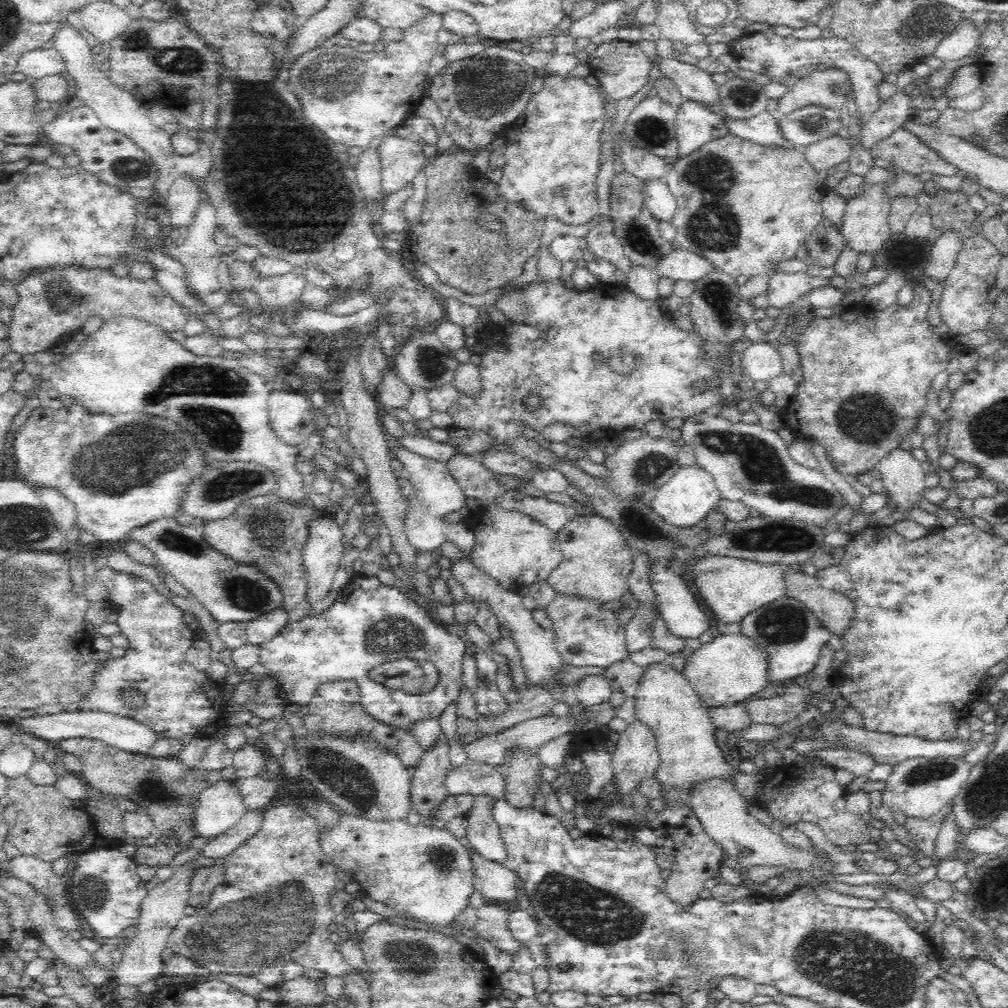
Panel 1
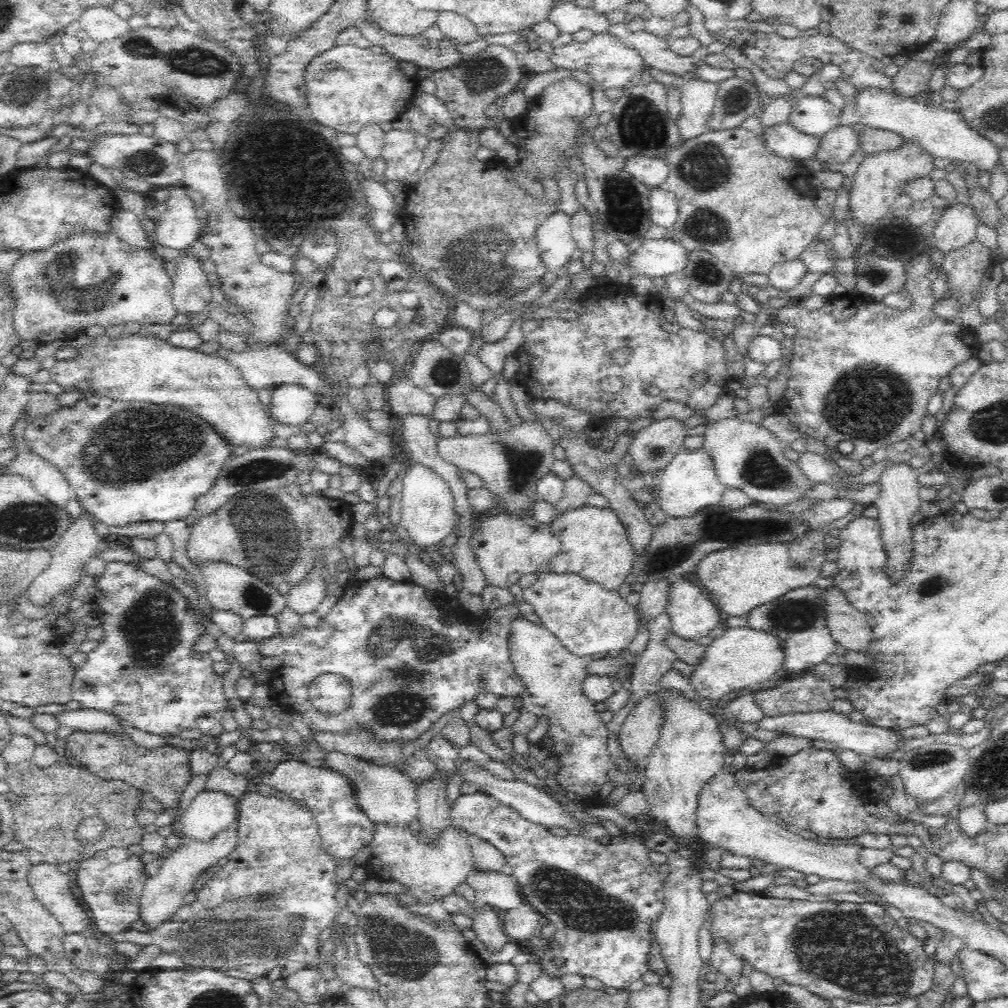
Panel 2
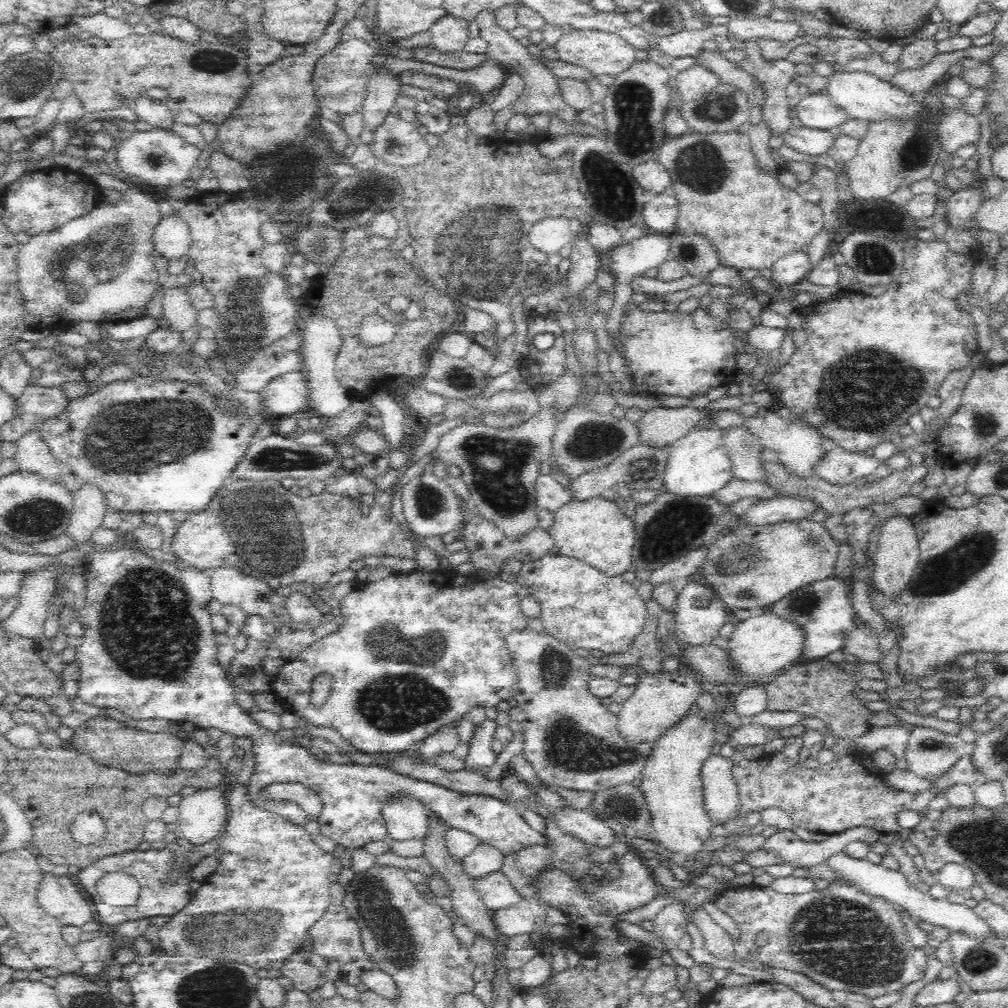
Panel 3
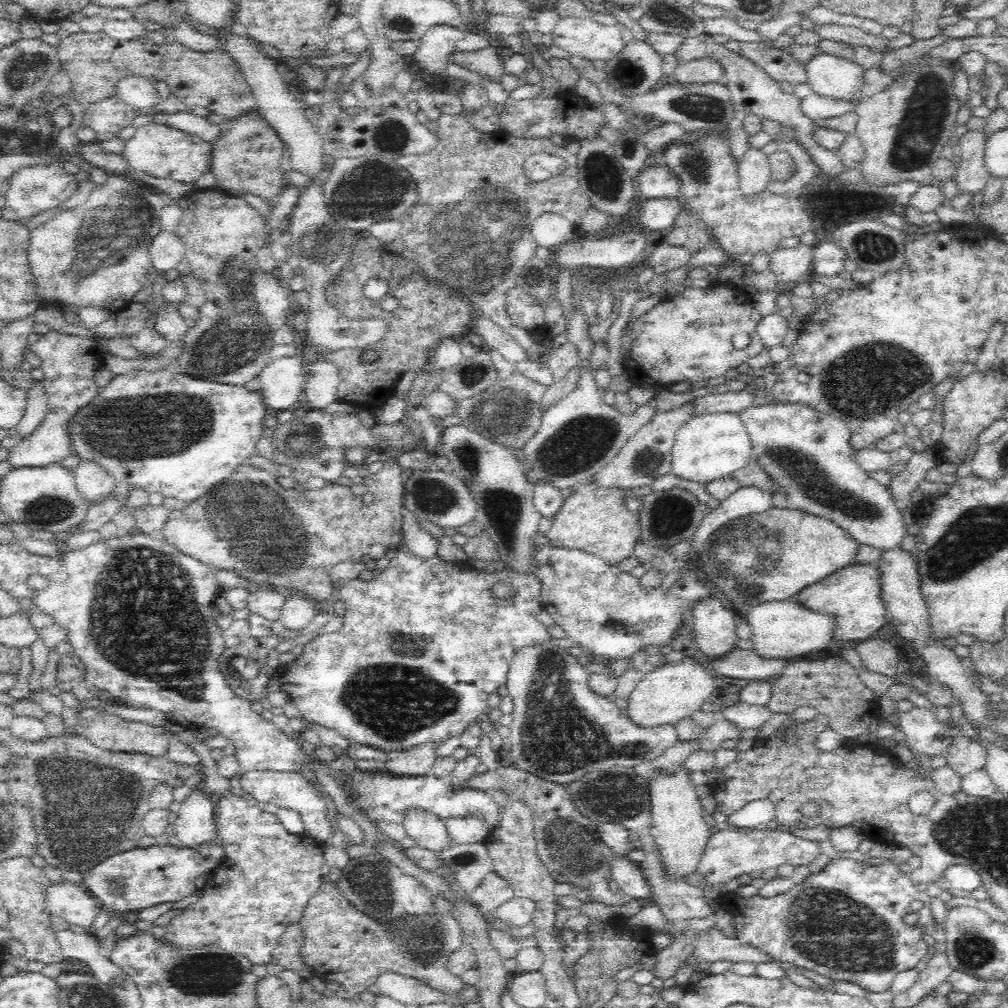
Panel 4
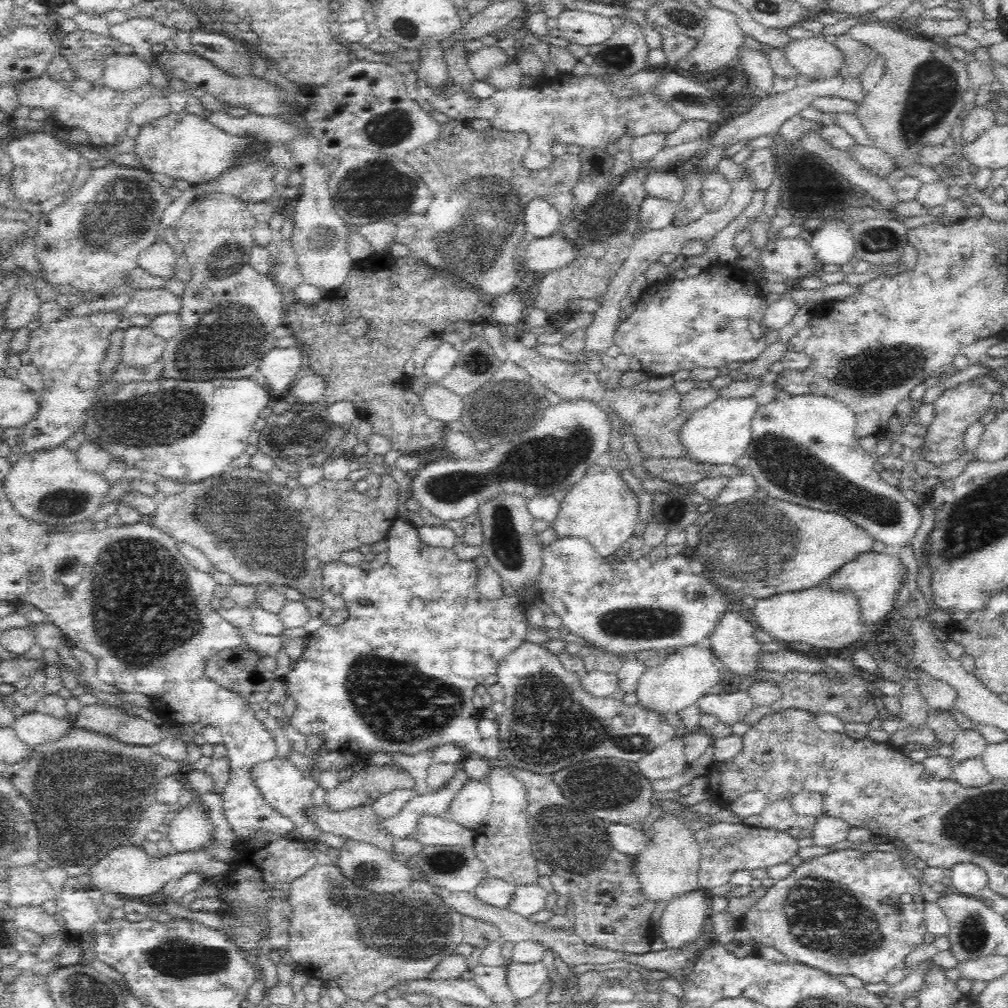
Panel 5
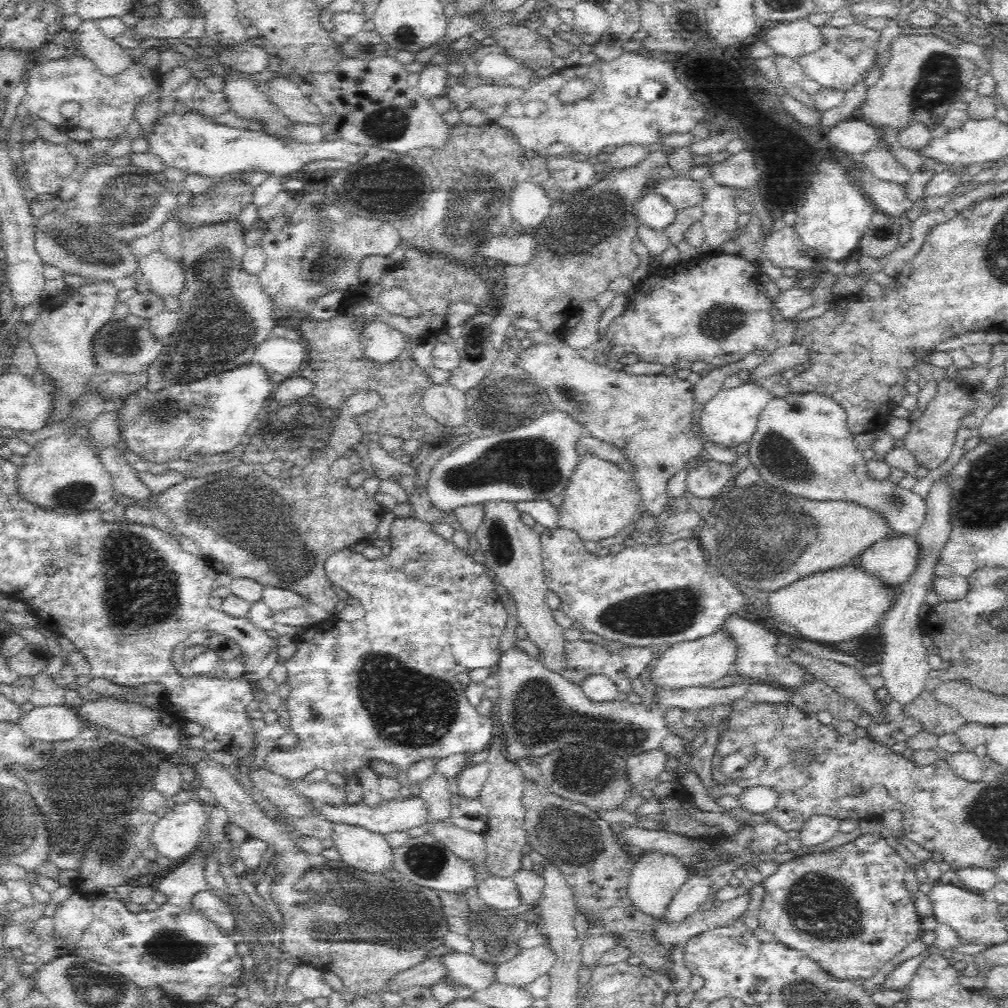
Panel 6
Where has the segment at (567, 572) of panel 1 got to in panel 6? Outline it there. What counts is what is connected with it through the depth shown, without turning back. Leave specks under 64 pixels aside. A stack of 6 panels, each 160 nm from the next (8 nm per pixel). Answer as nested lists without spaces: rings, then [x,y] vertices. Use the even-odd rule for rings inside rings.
[[[584,453],[584,456],[580,456],[578,466],[561,498],[563,502],[557,509],[557,528],[572,530],[583,541],[591,542],[619,536],[625,527],[633,524],[634,515],[638,512],[638,506],[641,506],[640,491],[631,474],[625,472],[616,462],[603,460],[594,453]]]

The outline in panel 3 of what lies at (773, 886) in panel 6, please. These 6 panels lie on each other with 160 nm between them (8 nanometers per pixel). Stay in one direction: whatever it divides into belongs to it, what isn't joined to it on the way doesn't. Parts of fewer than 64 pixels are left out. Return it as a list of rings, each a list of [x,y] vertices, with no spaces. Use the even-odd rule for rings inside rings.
[[[836,875],[834,876],[834,880],[828,883],[828,888],[824,888],[824,890],[815,888],[804,894],[782,894],[774,892],[770,887],[754,885],[749,887],[727,888],[721,893],[715,894],[713,900],[718,909],[725,912],[728,916],[731,916],[738,923],[740,930],[744,932],[744,946],[753,954],[753,958],[758,961],[758,963],[761,962],[767,966],[776,966],[783,970],[804,974],[813,982],[820,984],[830,991],[848,990],[850,993],[860,994],[868,999],[875,999],[886,996],[886,994],[892,994],[892,992],[898,992],[898,990],[902,991],[907,985],[920,981],[926,974],[927,955],[908,941],[908,930],[906,929],[906,924],[904,924],[904,918],[902,918],[902,906],[888,901],[886,897],[870,895],[870,893],[867,893],[864,889],[860,889],[852,879],[846,879],[846,877]],[[762,932],[767,934],[768,941],[763,946],[757,946],[756,939],[758,934],[762,934]]]

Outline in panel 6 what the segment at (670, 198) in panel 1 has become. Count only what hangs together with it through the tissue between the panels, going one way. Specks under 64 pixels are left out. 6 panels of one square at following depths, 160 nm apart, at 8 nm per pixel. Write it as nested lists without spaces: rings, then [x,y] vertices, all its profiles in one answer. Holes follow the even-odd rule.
[[[644,192],[642,198],[635,204],[633,215],[638,223],[654,230],[664,231],[674,222],[676,208],[662,195],[654,192]]]

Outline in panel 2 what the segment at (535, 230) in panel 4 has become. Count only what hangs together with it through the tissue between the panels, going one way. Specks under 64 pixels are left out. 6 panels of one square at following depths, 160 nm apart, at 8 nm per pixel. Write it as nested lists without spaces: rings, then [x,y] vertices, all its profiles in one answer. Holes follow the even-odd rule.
[[[562,210],[554,212],[536,229],[535,239],[547,270],[560,273],[576,249],[570,216]]]

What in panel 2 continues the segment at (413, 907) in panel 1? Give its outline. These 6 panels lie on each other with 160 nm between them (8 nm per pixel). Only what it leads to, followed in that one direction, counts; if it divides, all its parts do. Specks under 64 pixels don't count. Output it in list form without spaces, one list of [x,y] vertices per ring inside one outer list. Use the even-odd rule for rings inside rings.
[[[374,824],[374,838],[368,842],[368,847],[370,848],[370,857],[364,866],[367,869],[368,878],[399,882],[405,887],[406,891],[404,894],[410,894],[419,903],[430,904],[436,901],[440,902],[443,896],[455,893],[458,886],[464,883],[465,878],[474,871],[471,844],[468,843],[466,834],[452,826],[440,832],[436,842],[429,842],[429,840],[425,840],[421,836],[420,832],[412,835],[406,828]]]

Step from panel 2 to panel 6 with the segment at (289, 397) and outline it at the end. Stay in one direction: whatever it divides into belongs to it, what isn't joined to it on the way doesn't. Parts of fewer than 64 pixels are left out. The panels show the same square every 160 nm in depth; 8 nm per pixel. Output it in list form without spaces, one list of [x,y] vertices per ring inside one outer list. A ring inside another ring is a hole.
[[[268,337],[258,345],[253,360],[266,372],[282,374],[284,378],[294,376],[306,359],[306,346],[288,338]]]

